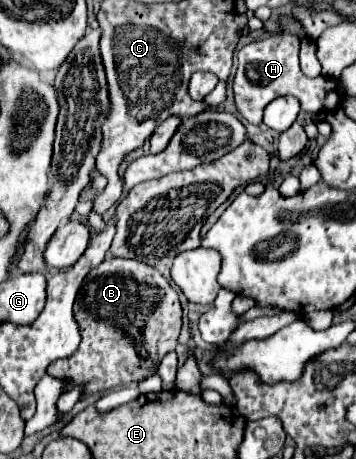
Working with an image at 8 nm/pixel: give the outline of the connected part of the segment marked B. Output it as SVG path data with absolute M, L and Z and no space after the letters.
M108 256L84 278L74 302L74 318L82 336L80 346L72 358L52 362L48 374L66 380L64 390L84 386L82 400L90 394L152 376L160 358L176 350L182 306L178 292L156 268L138 260Z

